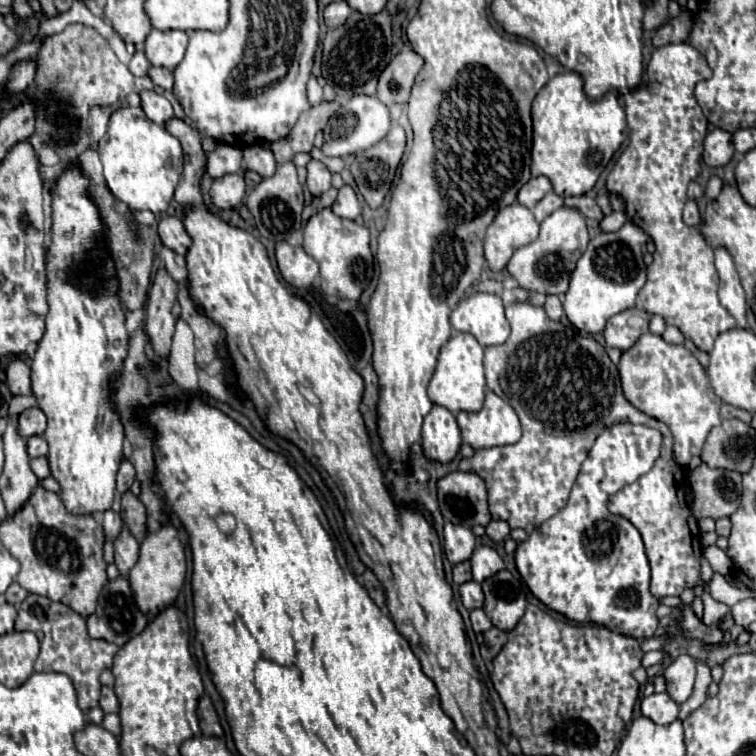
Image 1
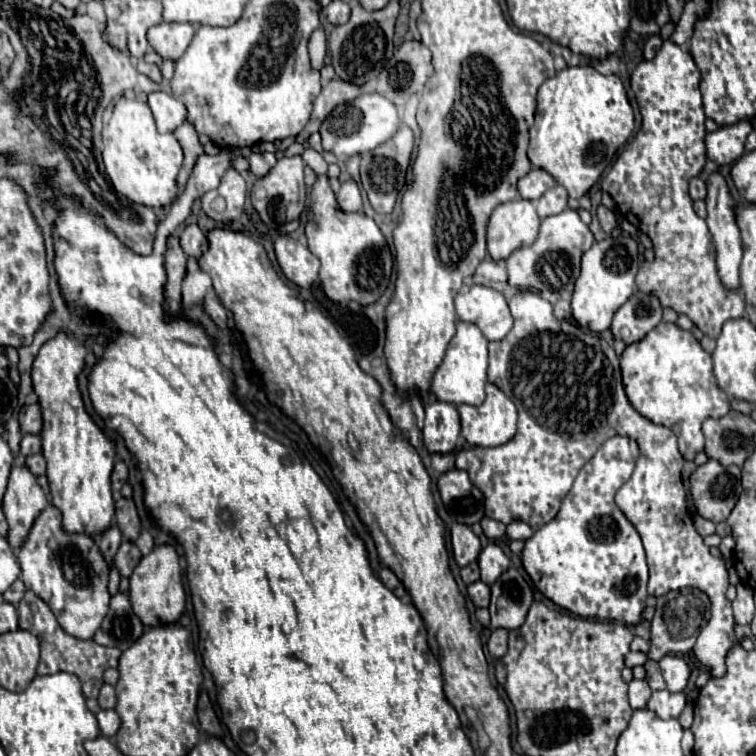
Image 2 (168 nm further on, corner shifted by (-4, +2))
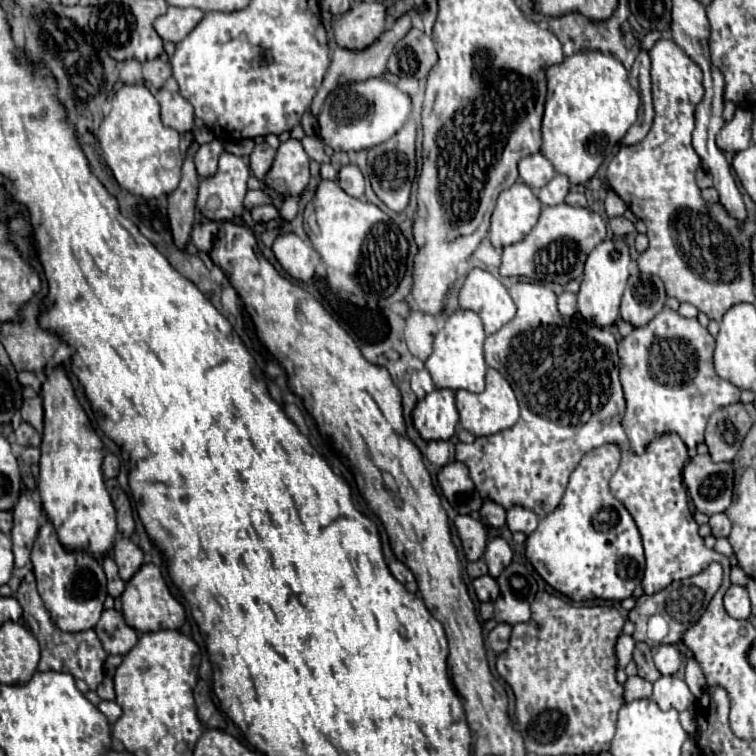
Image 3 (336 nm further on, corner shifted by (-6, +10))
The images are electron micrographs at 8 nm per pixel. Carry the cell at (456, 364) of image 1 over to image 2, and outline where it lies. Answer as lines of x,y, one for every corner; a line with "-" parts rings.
457,322
457,334
449,342
445,358
437,372
433,374
431,392
437,400
459,404
481,406
485,400
485,384
487,384
487,340
483,338
481,330
469,322

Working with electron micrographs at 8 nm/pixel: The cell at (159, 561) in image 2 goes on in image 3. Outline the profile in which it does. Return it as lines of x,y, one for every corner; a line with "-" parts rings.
143,564
141,570
125,584
125,592
121,594
123,602
123,616
125,622
135,628
137,632
157,632
157,630
177,630
185,620
183,606
171,596
161,570
153,564

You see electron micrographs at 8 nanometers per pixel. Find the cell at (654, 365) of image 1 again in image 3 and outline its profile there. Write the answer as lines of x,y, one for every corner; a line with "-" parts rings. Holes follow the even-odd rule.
667,306
657,314
657,318
653,318
653,322
635,328
619,342
619,380
625,392
623,426
633,454
643,454
657,436
671,432
679,434
687,448
695,448
703,442
707,418
715,410
739,402
741,390
721,380
713,370
713,348
715,338
697,322
697,318
683,318
-
661,338
665,344
677,342
677,356
671,348
663,348
661,344
663,364
651,364
651,346

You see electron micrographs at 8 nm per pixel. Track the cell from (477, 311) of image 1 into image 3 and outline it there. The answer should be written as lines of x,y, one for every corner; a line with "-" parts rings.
473,268
467,274
467,280
459,292
459,304
461,308
473,310
481,316
485,338
509,322
517,310
501,280
481,268

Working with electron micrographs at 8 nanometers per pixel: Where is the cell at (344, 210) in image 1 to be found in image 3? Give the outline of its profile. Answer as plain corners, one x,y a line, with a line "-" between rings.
347,164
347,166
341,166
339,170
339,178
337,178
339,186
353,198
361,198
363,196
363,188
365,188
365,182
363,182
363,174
357,166
353,164

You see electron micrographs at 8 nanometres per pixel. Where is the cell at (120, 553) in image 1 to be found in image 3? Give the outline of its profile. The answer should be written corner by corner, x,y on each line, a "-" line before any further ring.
119,538
113,546
113,560
119,566
119,576
127,582
143,564
143,552
129,538

